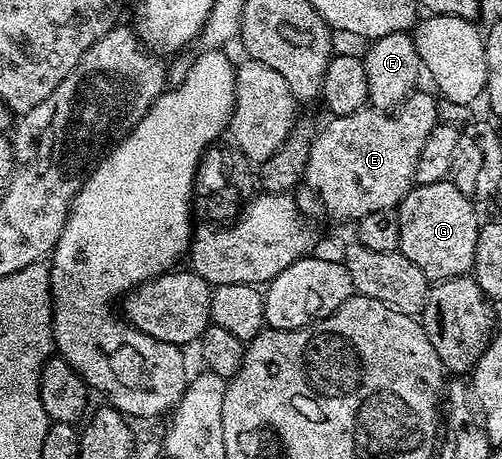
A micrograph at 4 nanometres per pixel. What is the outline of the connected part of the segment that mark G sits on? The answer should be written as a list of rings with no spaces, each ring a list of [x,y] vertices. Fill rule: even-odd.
[[[449,179],[411,188],[396,209],[400,218],[398,251],[408,258],[408,262],[416,262],[416,266],[424,270],[427,280],[431,282],[467,275],[474,266],[480,227],[480,219],[474,213],[474,208],[475,201],[460,194]]]

